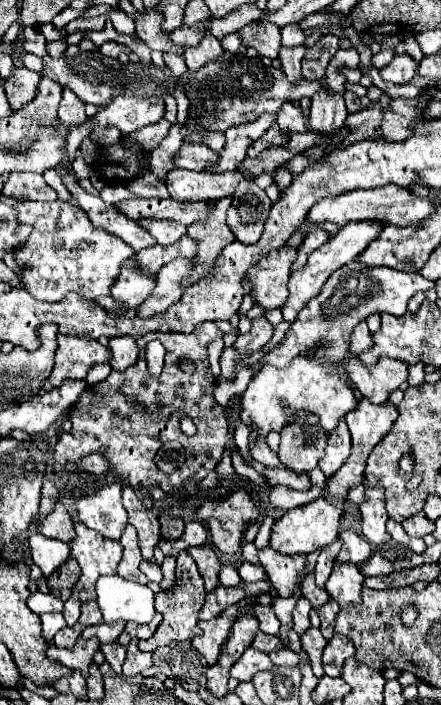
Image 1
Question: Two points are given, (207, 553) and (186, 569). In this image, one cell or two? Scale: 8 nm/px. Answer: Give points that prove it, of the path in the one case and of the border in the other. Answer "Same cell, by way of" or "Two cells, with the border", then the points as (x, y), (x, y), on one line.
Two cells, with the border (187, 550), (187, 553), (189, 553), (189, 555), (195, 560), (199, 573), (201, 574), (201, 577), (203, 577), (204, 579), (204, 588), (206, 592)

